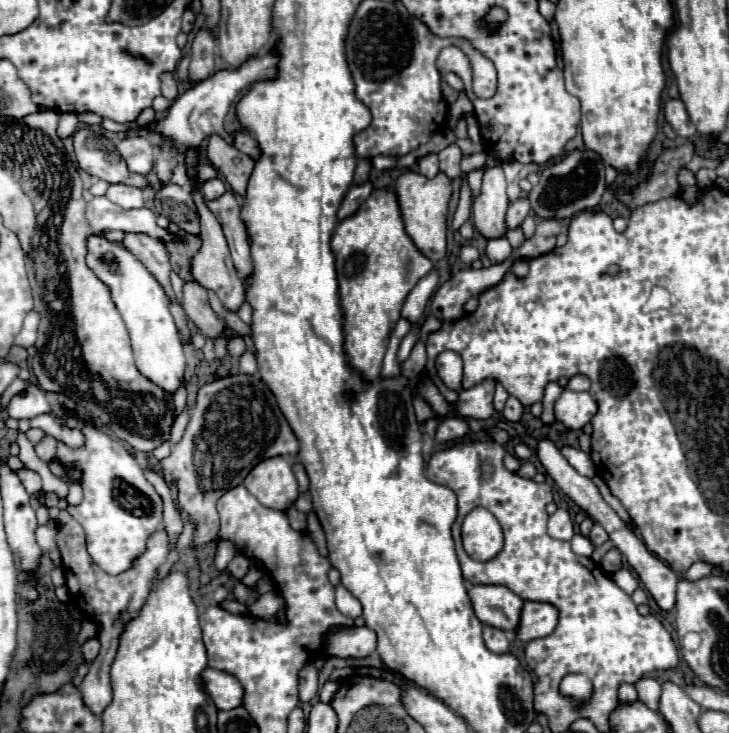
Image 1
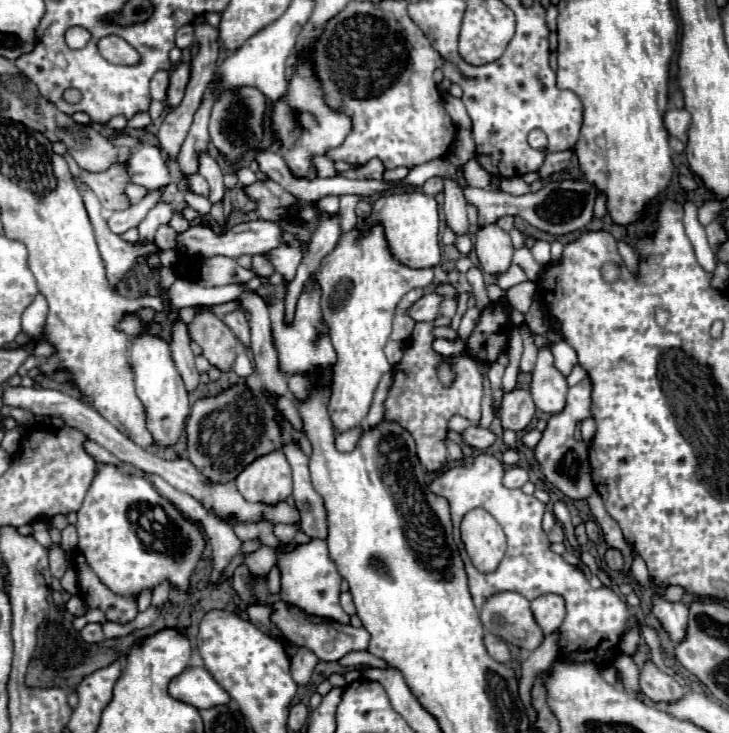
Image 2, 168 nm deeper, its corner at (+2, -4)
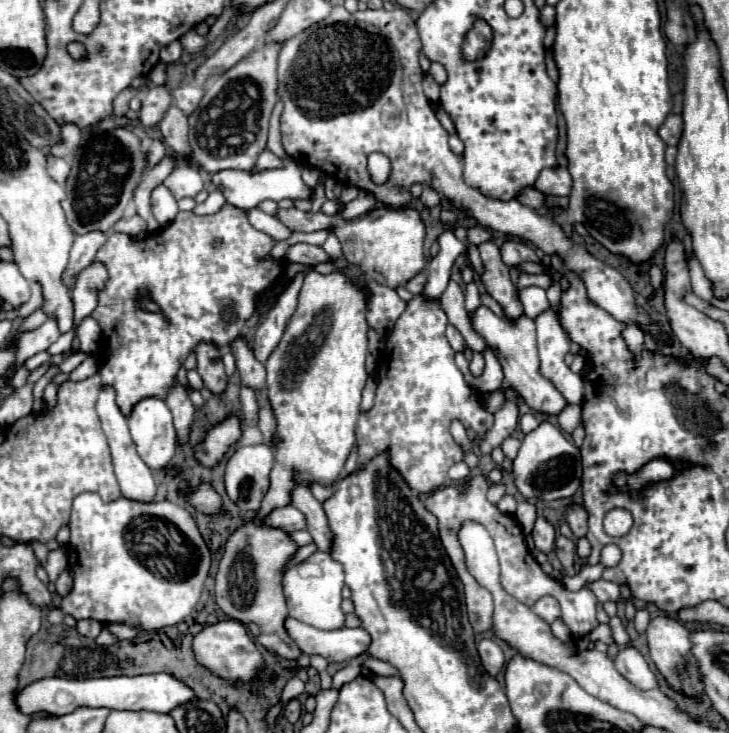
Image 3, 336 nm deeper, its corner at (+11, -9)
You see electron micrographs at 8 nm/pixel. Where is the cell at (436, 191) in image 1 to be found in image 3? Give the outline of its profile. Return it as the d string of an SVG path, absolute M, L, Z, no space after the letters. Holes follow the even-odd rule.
M279 208L275 218L293 232L317 232L329 230L341 240L343 256L349 264L359 266L369 280L377 284L397 288L409 282L425 268L425 224L415 208L375 208L359 218L347 220L341 214L327 216L323 212L301 212L297 208Z

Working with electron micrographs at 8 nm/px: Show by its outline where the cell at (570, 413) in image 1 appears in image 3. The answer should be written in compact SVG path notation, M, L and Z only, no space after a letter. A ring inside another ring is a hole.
M541 422L523 438L517 458L513 460L513 476L519 492L527 500L561 500L571 498L581 486L581 452L551 422Z

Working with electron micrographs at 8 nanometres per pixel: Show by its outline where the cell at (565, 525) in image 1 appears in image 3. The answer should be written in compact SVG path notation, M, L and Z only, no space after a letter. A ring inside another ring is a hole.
M537 518L535 528L533 528L533 538L535 538L535 548L549 554L555 546L555 528L551 522L545 518Z

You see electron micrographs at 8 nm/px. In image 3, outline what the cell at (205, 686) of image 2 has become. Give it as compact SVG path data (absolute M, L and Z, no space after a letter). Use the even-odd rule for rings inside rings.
M147 674L147 676L115 676L97 680L65 680L65 678L43 678L29 684L17 696L17 706L25 714L45 710L53 716L63 716L79 706L105 706L111 710L151 710L151 712L171 712L173 708L197 700L193 688L183 680L169 674Z

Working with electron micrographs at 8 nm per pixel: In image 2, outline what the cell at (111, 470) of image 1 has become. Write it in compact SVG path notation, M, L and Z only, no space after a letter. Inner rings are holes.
M100 465L100 467L98 467L98 473L96 473L96 477L94 477L90 489L88 489L88 493L86 493L84 505L82 505L82 509L78 511L76 529L78 529L78 539L80 539L80 541L78 541L78 551L84 555L86 563L88 563L88 565L92 567L92 571L100 577L100 581L102 581L110 591L114 591L114 593L120 595L120 597L138 597L144 589L154 589L154 587L158 587L162 581L168 581L170 587L174 587L174 589L180 591L180 593L190 593L190 575L192 575L192 571L196 569L196 565L200 563L202 553L204 553L204 547L206 547L206 539L204 539L204 535L202 535L202 531L200 531L200 527L198 527L198 523L194 523L194 521L190 521L188 517L184 517L184 515L176 509L176 505L172 505L166 497L162 497L162 495L156 491L156 487L154 487L146 477L130 477L130 475L124 475L124 473L120 473L114 465Z

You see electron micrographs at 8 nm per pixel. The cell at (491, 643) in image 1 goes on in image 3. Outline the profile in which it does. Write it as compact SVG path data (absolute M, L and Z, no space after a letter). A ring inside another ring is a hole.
M481 640L481 642L477 644L477 650L479 650L479 656L481 656L481 662L483 662L485 670L487 670L491 676L497 676L499 670L503 668L503 664L505 664L501 648L499 648L493 640Z

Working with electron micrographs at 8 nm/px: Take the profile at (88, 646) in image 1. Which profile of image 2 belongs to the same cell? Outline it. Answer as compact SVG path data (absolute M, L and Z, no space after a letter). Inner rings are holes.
M88 623L82 631L80 631L82 639L86 639L88 643L100 643L104 639L102 635L102 625L100 623Z

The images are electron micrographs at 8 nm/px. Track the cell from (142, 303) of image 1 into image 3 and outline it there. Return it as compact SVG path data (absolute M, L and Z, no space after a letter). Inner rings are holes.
M149 396L139 400L127 416L133 442L149 468L165 468L175 454L177 432L165 400Z

